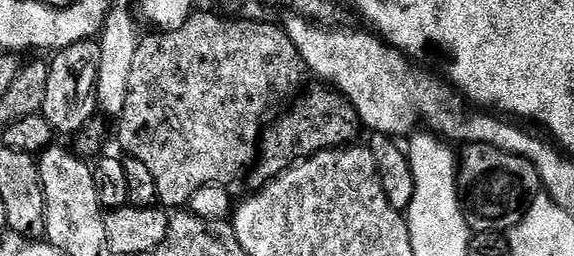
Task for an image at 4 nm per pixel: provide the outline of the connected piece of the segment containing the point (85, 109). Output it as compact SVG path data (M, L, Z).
M94 40L72 44L57 51L53 55L54 62L49 63L48 92L44 92L44 104L40 113L59 135L74 136L85 126L89 126L95 117L95 90L100 68L100 50L99 43Z

